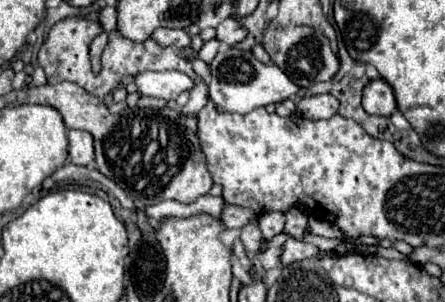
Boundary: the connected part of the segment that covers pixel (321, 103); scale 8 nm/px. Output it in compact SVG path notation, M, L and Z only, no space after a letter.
M315 94L315 96L305 96L297 104L297 112L307 118L307 120L325 120L335 116L339 110L339 100L331 94Z

